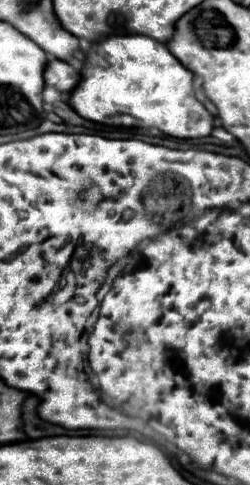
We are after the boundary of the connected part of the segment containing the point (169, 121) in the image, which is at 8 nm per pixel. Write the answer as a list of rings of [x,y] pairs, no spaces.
[[[107,36],[91,46],[87,60],[83,62],[81,84],[77,92],[69,96],[71,108],[85,120],[99,122],[115,128],[159,128],[167,136],[175,138],[203,138],[215,128],[213,116],[195,98],[193,74],[179,64],[179,60],[169,52],[169,48],[149,36]]]

